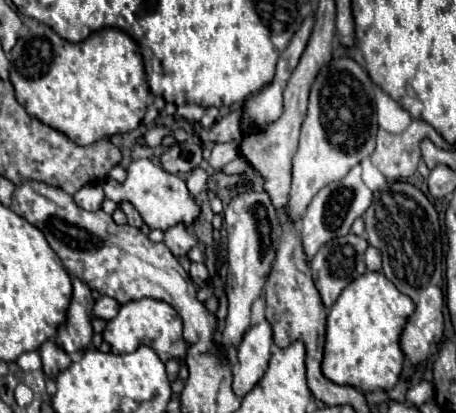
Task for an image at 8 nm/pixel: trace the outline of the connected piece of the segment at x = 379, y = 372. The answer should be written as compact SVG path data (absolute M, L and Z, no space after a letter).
M365 272L361 278L355 278L337 298L329 316L327 316L327 340L325 340L325 358L323 358L323 374L335 384L349 384L357 390L391 390L401 376L403 370L403 352L399 348L399 334L413 314L415 304L409 296L399 292L391 280L385 278L383 272Z

